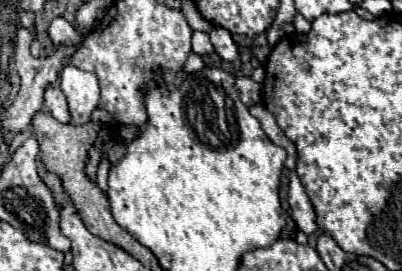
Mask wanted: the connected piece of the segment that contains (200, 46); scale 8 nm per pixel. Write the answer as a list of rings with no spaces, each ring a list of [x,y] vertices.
[[[194,32],[194,34],[192,34],[192,50],[194,50],[196,54],[200,54],[200,56],[212,54],[212,52],[214,52],[214,46],[212,46],[208,34],[204,34],[204,32]]]

